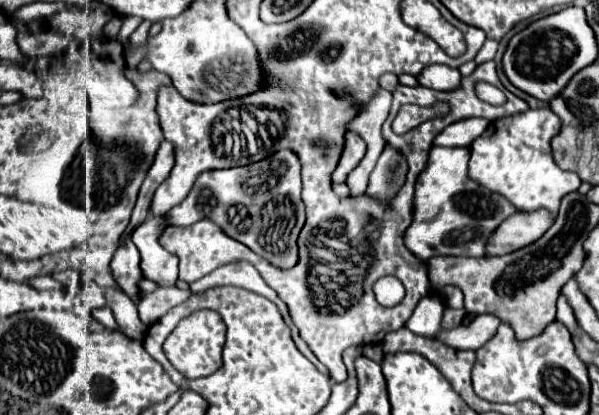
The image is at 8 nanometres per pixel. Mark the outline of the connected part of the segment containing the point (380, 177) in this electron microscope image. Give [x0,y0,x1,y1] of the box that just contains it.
[365,146,407,202]

